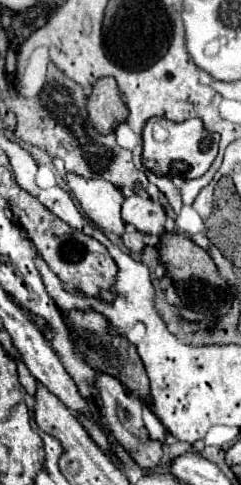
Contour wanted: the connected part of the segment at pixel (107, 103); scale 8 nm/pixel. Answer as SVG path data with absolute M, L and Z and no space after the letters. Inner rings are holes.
M103 77L93 85L87 99L87 111L99 133L111 133L121 121L127 119L129 111L113 77Z

